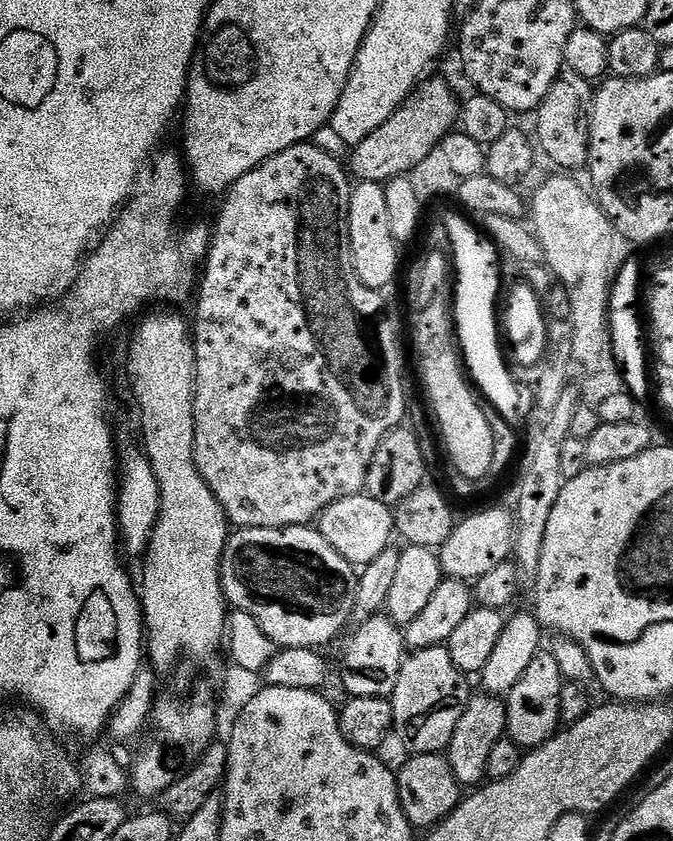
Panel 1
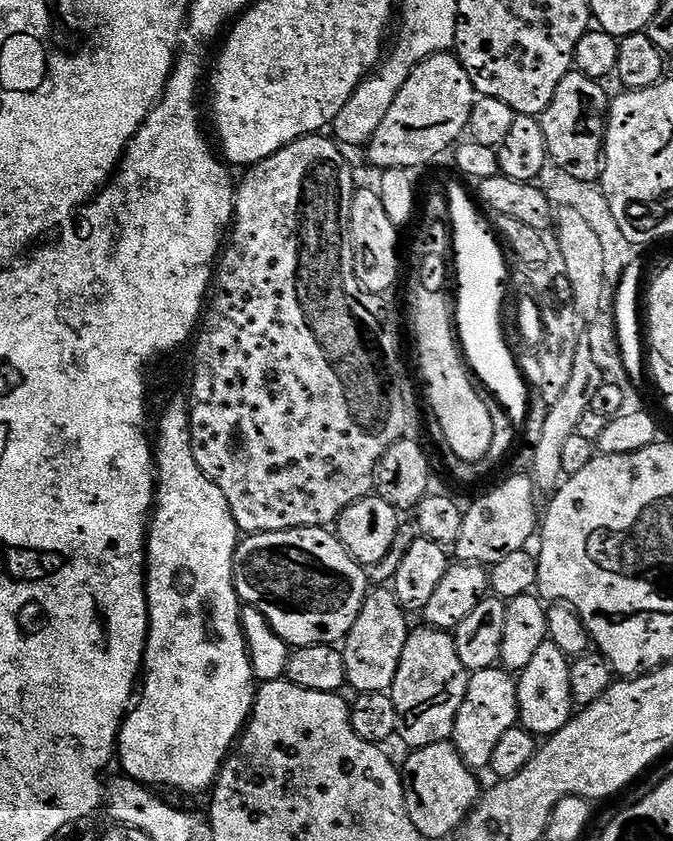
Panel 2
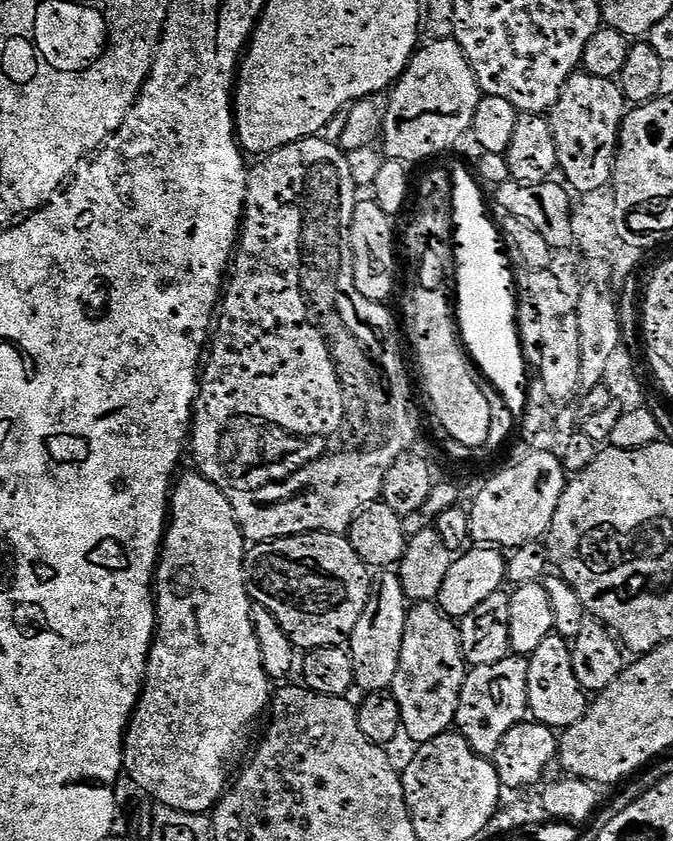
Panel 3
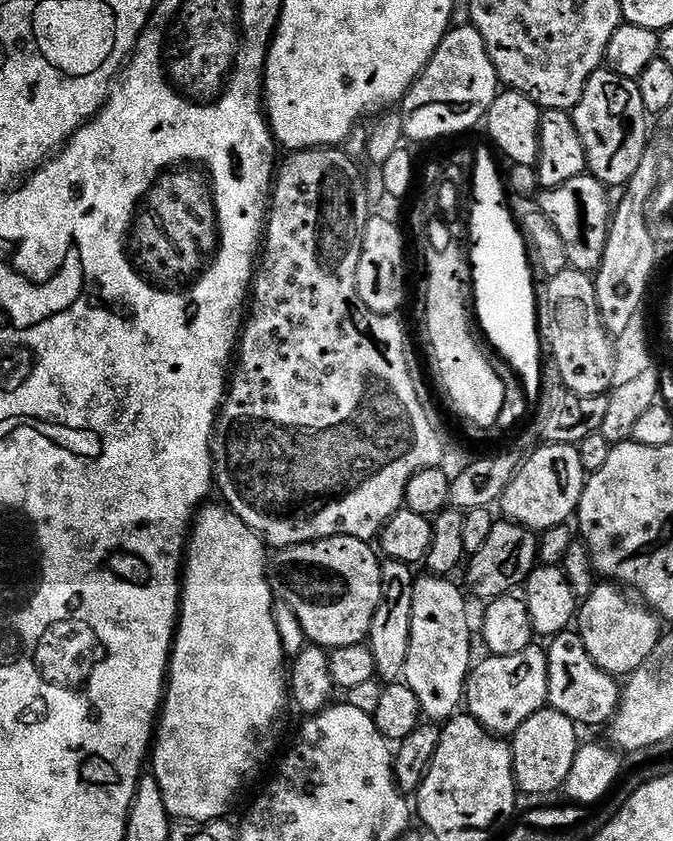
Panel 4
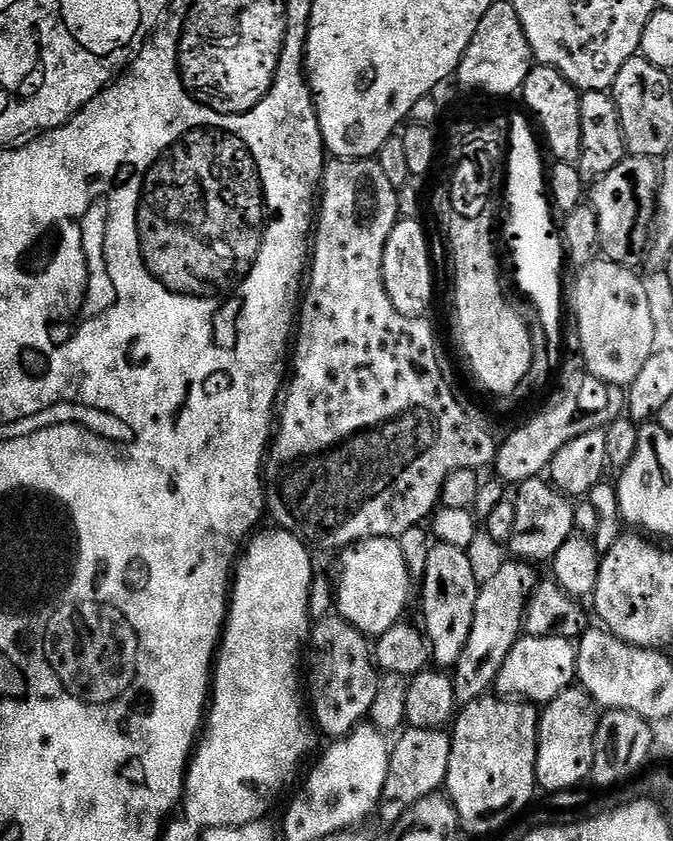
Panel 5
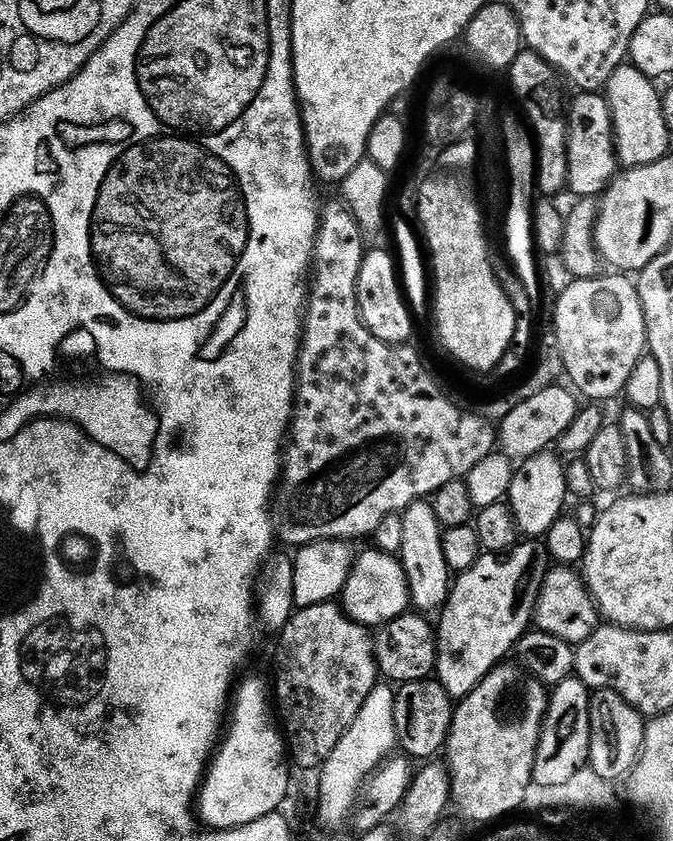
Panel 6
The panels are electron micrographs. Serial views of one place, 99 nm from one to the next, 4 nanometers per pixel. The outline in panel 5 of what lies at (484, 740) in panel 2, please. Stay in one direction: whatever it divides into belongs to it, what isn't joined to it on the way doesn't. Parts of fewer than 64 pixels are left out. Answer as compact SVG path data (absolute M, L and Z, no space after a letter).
M521 635L496 676L495 691L504 698L519 698L536 706L547 705L549 700L573 687L577 679L577 651L577 645L573 641L561 636Z

